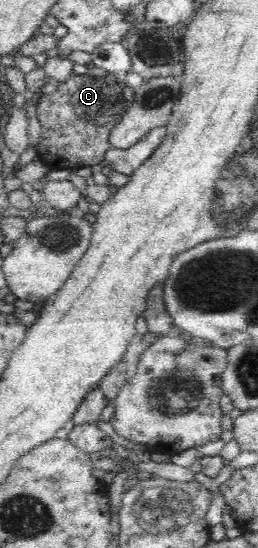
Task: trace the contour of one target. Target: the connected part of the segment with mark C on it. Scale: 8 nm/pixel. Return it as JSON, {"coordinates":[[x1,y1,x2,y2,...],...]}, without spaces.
{"coordinates":[[95,67,83,75,70,74,66,81,57,83,56,91,53,93,38,95,35,104,37,106,37,118,41,123,41,135,36,148,40,159,52,170,73,170,79,167,102,164,105,151,112,148,109,142,112,128,121,120,133,102,133,93,134,88,127,83,118,81,106,69]]}

